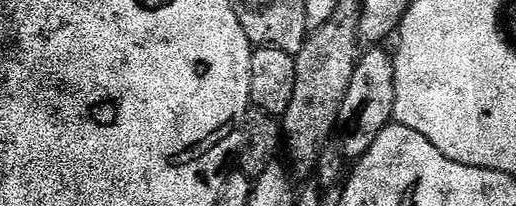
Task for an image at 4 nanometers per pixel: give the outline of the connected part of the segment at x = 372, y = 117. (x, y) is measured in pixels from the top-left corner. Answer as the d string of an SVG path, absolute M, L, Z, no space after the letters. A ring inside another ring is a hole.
M372 45L356 60L354 77L350 77L350 89L346 89L346 101L342 101L340 119L336 122L335 134L340 135L338 146L344 154L345 160L355 161L378 141L378 133L386 129L393 122L394 97L396 86L394 85L394 69L396 60L391 54L384 52L380 45Z

